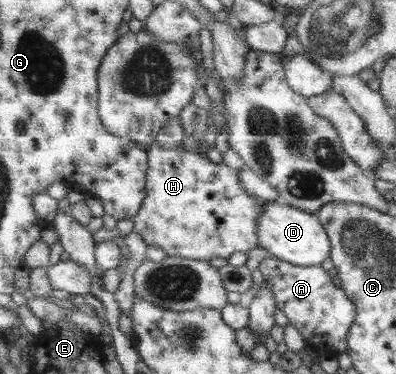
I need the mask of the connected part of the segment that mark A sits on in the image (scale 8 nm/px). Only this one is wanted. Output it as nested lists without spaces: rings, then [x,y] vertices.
[[[275,255],[267,257],[259,267],[264,280],[269,280],[275,290],[277,307],[285,314],[289,324],[297,327],[307,340],[308,348],[319,355],[336,357],[348,352],[347,339],[351,327],[358,319],[357,304],[337,287],[333,277],[321,265],[295,265]]]

